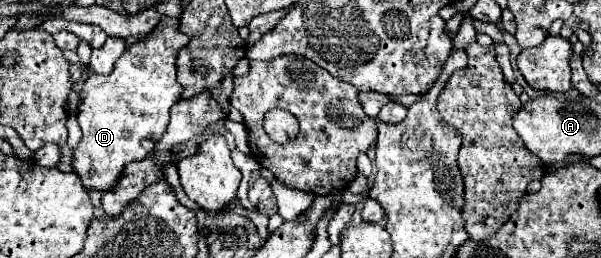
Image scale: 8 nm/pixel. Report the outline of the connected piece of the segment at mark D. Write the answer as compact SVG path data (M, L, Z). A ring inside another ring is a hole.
M164 18L158 28L154 28L144 40L134 42L114 64L114 70L108 76L92 74L80 90L80 106L78 106L78 124L82 128L82 140L72 150L72 170L80 176L86 192L110 190L120 178L124 166L134 160L142 160L148 152L154 150L158 138L166 132L168 112L172 104L178 102L182 94L182 86L176 82L176 52L188 44L188 36L178 30L176 18Z

